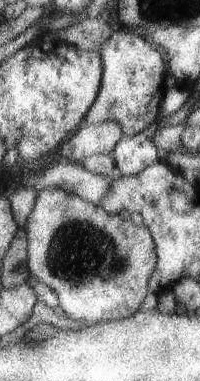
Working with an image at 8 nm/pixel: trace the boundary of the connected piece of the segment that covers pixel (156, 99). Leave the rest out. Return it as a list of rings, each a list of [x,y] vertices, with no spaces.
[[[128,29],[117,31],[113,39],[105,41],[99,49],[105,65],[103,87],[86,117],[87,124],[101,124],[105,121],[117,121],[123,125],[127,136],[137,137],[138,133],[149,129],[161,119],[161,105],[167,92],[167,61],[151,40],[142,31]]]

